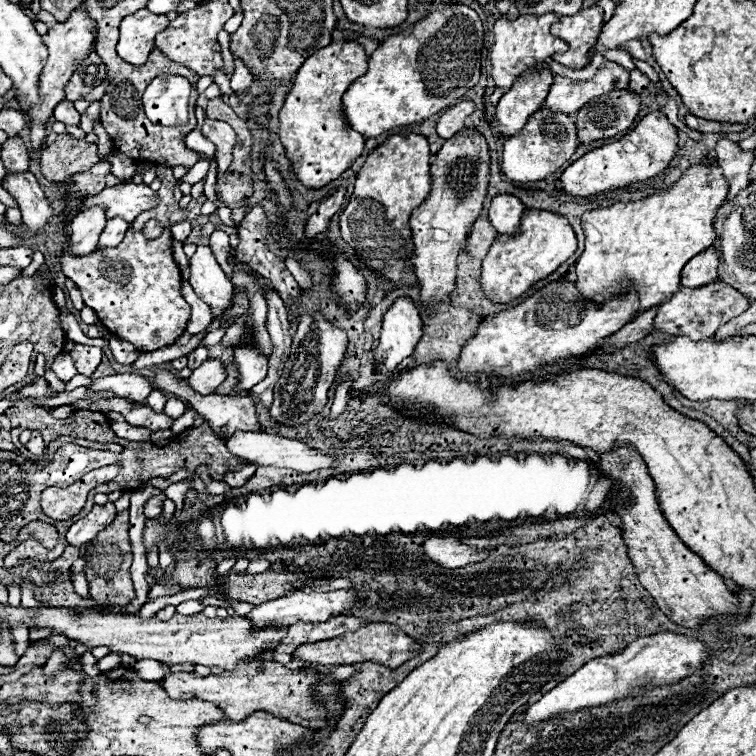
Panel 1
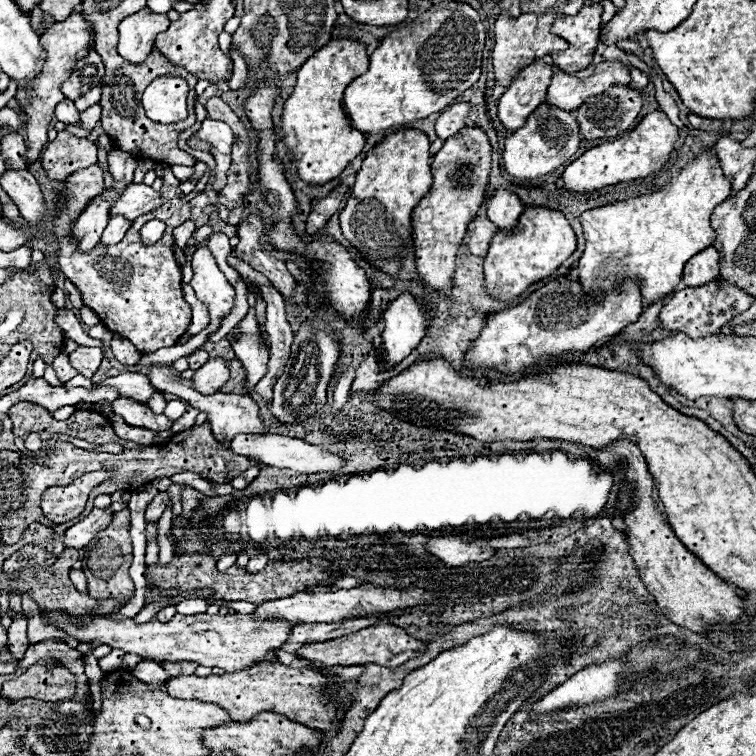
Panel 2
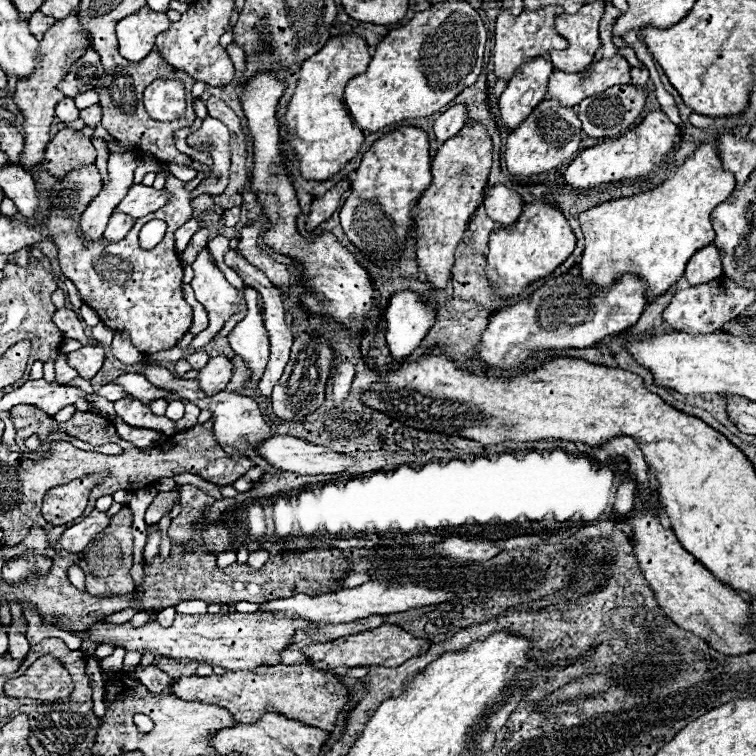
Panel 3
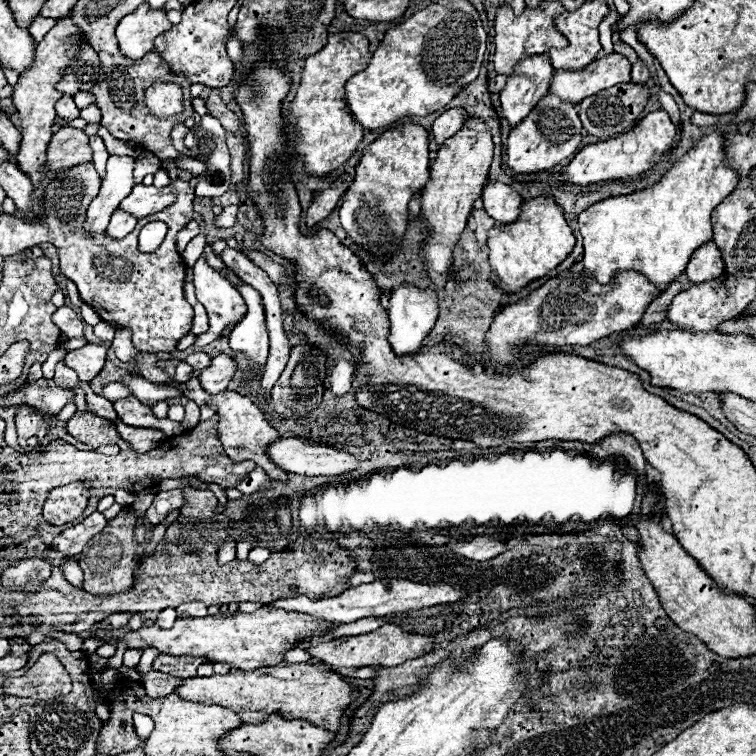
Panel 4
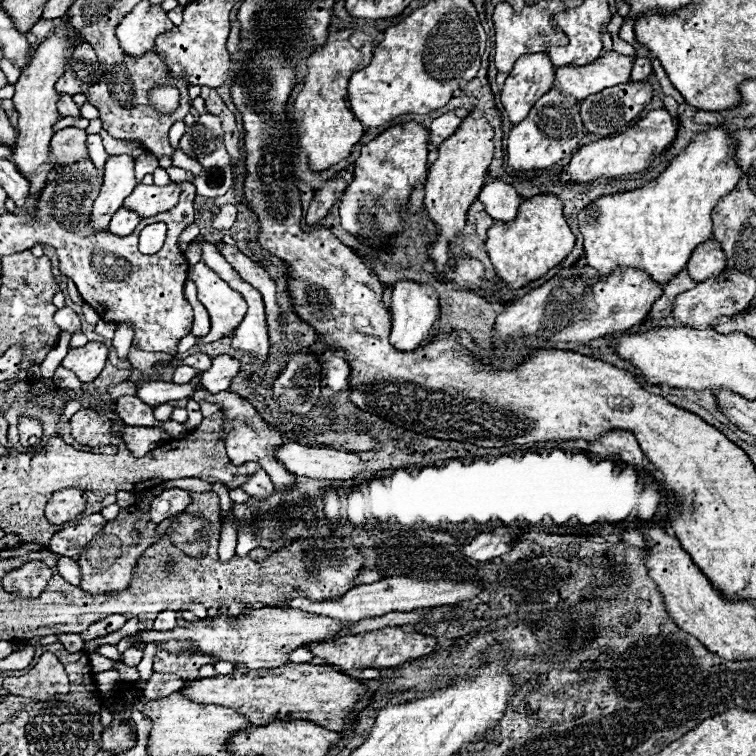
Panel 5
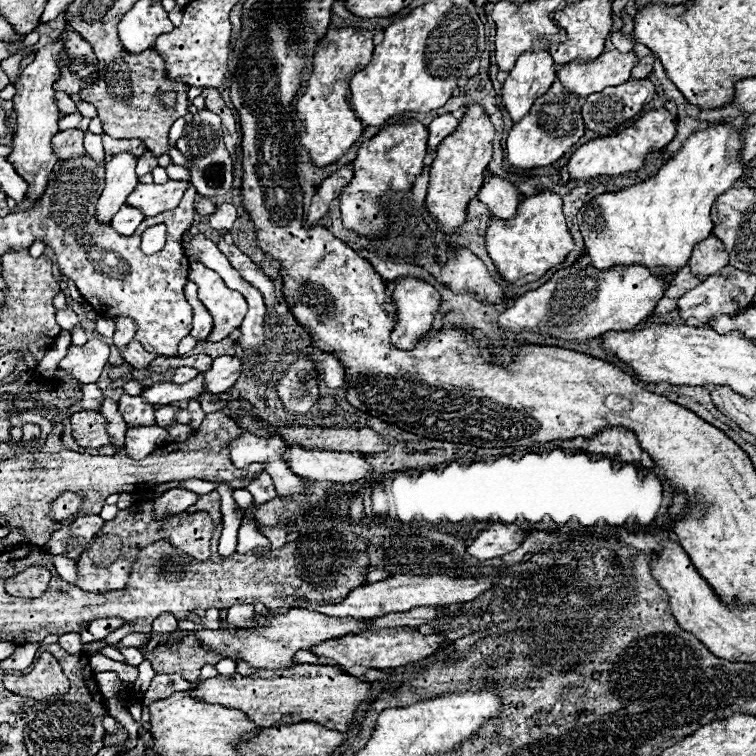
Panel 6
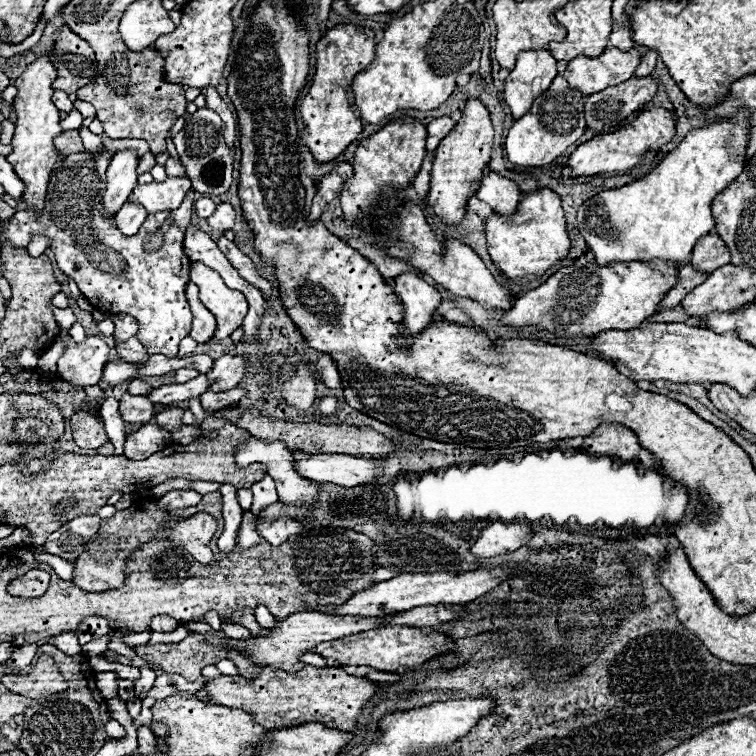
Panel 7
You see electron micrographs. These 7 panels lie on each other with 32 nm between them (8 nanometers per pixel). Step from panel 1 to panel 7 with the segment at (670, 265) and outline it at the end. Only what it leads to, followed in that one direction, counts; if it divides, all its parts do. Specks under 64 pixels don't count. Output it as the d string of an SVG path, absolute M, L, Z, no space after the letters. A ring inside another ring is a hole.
M740 108L732 118L690 130L644 178L628 186L602 190L586 200L578 208L578 230L594 252L598 266L628 260L650 262L654 258L686 264L694 244L714 228L710 212L714 196L744 170L752 128L750 116L746 108Z

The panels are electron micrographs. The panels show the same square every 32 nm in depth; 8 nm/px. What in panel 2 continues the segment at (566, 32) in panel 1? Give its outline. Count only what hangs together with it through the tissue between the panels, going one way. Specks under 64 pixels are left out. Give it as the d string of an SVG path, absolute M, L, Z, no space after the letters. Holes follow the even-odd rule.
M582 6L576 16L558 16L552 32L564 38L570 48L562 54L552 54L552 62L564 72L580 72L584 70L596 52L600 42L600 16L602 6Z

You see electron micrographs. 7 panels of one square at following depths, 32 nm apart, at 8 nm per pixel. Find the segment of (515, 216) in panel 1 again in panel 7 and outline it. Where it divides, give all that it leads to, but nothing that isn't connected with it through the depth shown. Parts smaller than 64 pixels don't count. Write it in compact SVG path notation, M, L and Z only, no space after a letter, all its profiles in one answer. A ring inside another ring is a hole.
M486 172L480 180L480 188L476 190L476 198L490 204L492 210L500 216L510 216L518 202L520 202L520 190L516 186L516 182L496 174L496 172Z

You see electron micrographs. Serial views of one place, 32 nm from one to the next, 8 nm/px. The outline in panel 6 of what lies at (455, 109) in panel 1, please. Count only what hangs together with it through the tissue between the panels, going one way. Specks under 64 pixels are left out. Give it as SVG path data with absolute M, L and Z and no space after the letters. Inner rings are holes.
M444 114L444 116L438 116L430 122L428 126L428 150L434 150L450 132L454 132L454 128L458 126L458 120L452 116L452 114Z

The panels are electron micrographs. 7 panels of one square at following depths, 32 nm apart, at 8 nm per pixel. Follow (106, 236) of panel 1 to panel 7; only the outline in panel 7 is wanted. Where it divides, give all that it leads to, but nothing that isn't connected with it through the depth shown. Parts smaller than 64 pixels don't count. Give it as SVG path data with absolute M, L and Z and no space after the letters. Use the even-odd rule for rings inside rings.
M128 200L128 202L120 208L120 212L116 212L116 222L118 222L118 228L120 228L122 234L134 236L134 234L138 232L138 228L144 224L146 216L148 216L148 214L144 212L144 208L140 208L140 204Z

